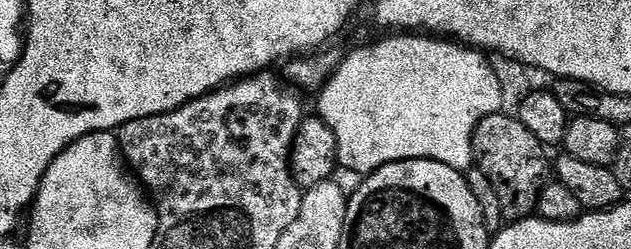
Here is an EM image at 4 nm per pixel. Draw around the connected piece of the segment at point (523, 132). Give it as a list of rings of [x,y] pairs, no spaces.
[[[500,112],[479,122],[475,130],[475,160],[478,169],[483,169],[484,176],[491,181],[508,223],[521,222],[538,211],[539,197],[553,178],[553,166],[550,161],[547,163],[546,153],[543,142],[517,116],[510,118],[507,112]]]

